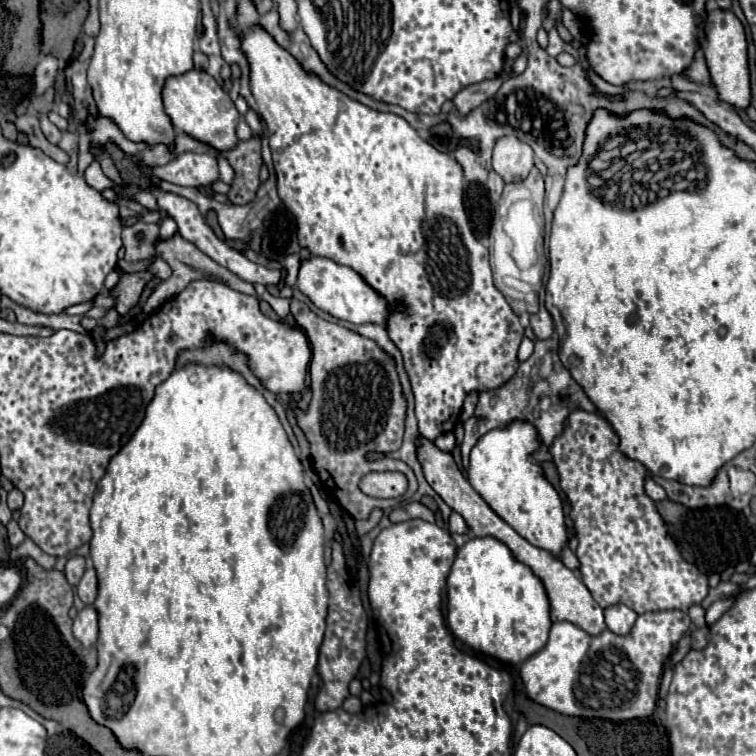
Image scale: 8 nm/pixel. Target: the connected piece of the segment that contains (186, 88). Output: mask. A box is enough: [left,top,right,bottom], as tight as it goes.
[163,70,243,152]

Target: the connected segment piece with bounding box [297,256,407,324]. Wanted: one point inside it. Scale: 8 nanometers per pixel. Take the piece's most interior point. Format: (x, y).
(339, 290)

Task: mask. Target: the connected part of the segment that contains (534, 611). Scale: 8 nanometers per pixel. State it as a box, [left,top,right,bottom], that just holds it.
[447,536,553,664]

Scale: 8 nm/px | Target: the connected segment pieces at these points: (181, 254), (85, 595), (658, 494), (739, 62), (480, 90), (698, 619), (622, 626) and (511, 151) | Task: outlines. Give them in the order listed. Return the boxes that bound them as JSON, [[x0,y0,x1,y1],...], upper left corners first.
[[143,232,257,314],[77,564,97,606],[645,478,667,502],[705,10,751,110],[453,76,503,114],[688,605,705,627],[605,604,637,634],[493,136,533,182]]

